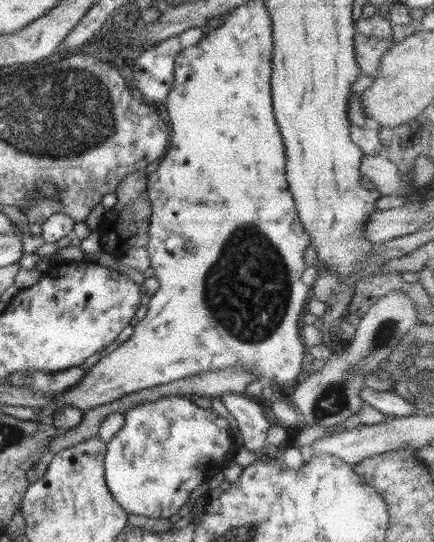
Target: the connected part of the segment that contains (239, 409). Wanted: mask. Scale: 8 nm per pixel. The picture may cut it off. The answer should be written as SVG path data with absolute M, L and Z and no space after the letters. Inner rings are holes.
M237 392L224 393L220 400L237 420L244 446L251 452L268 448L267 431L272 423L269 423L263 414L263 404Z

